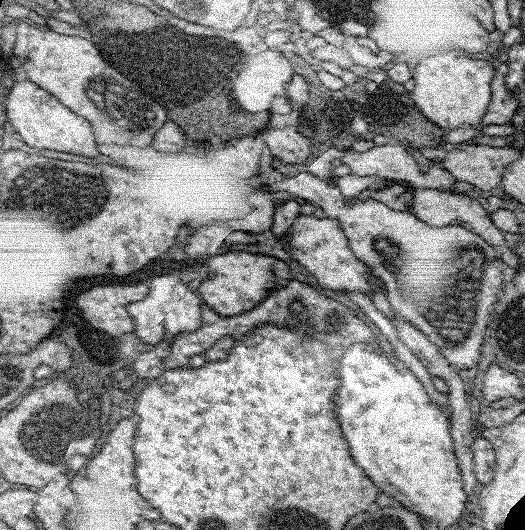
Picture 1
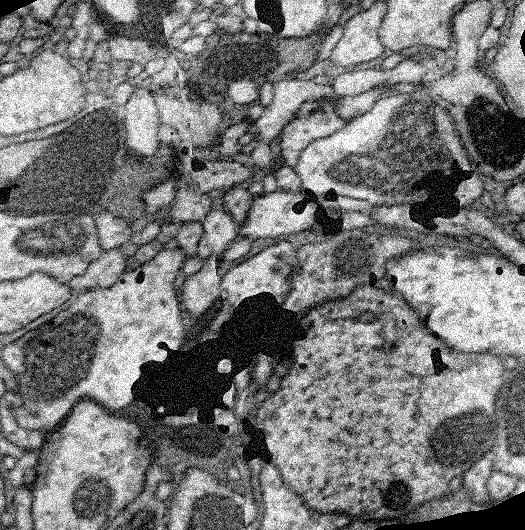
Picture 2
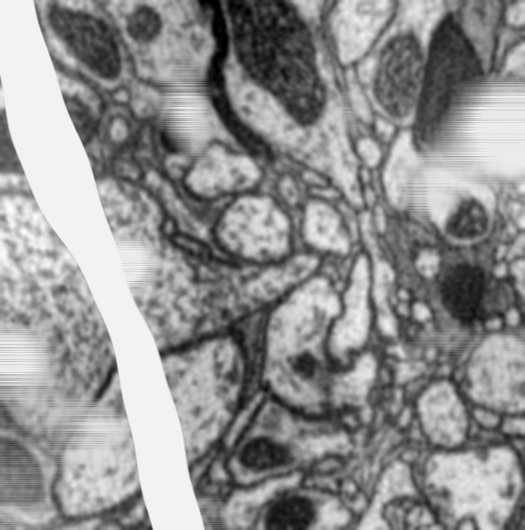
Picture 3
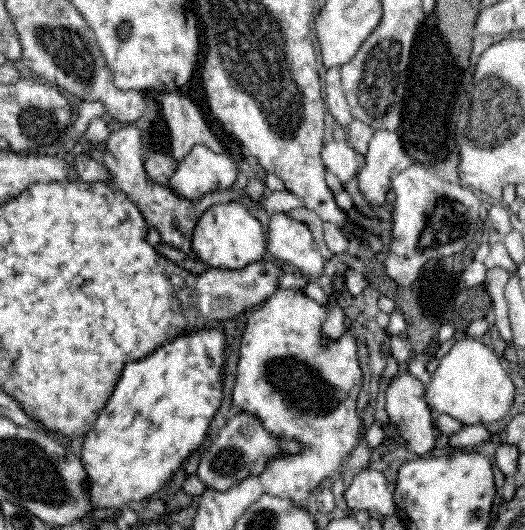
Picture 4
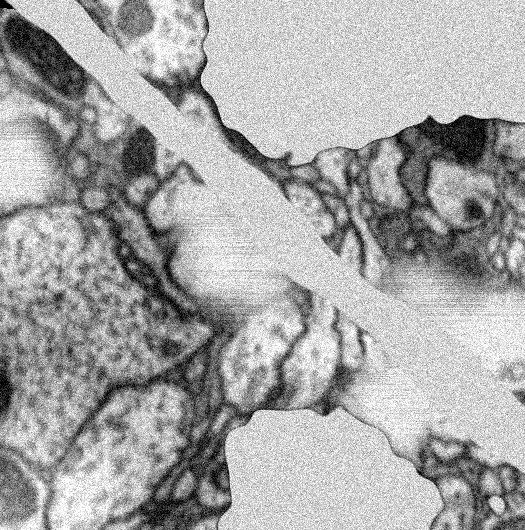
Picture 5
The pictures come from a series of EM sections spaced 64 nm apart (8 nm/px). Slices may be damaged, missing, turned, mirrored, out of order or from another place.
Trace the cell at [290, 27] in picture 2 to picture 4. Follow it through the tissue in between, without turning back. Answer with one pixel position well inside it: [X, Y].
[469, 384]

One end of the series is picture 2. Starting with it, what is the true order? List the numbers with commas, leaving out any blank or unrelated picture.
2, 1, 5, 3, 4

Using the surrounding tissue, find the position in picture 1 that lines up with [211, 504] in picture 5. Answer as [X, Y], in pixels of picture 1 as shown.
[472, 363]

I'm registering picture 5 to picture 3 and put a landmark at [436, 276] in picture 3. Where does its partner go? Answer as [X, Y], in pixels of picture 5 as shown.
[429, 263]

